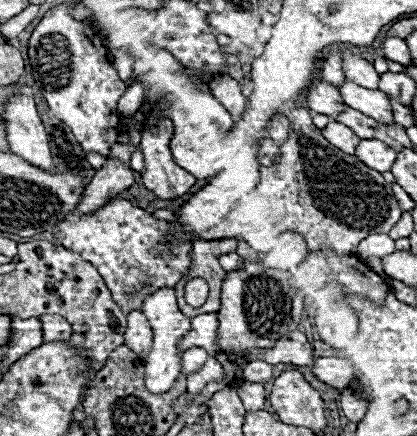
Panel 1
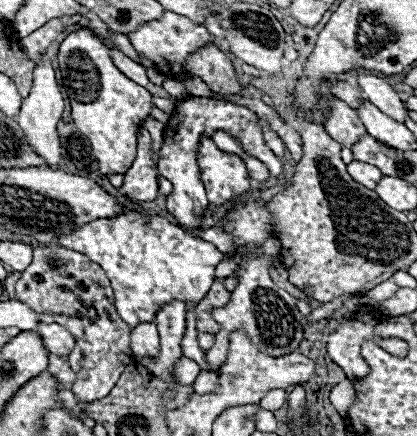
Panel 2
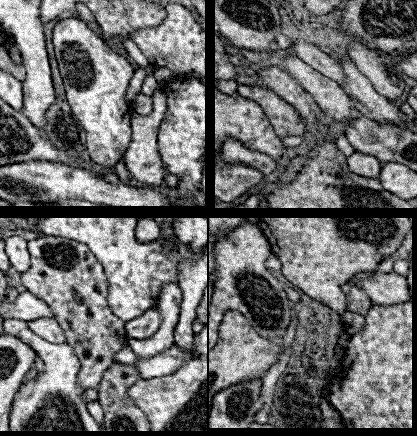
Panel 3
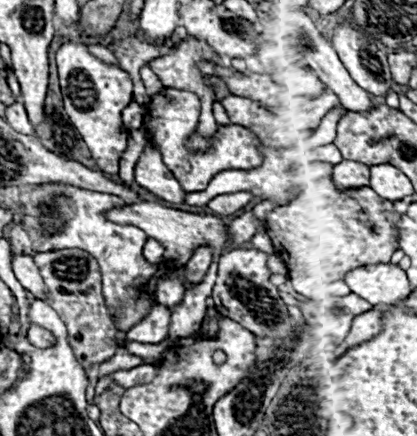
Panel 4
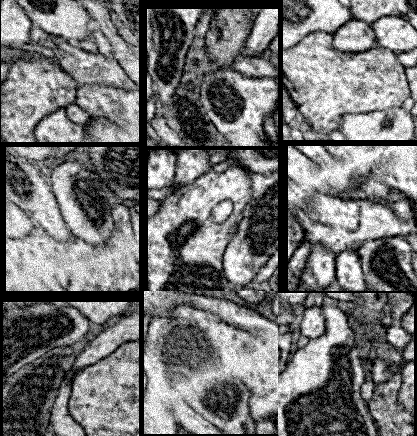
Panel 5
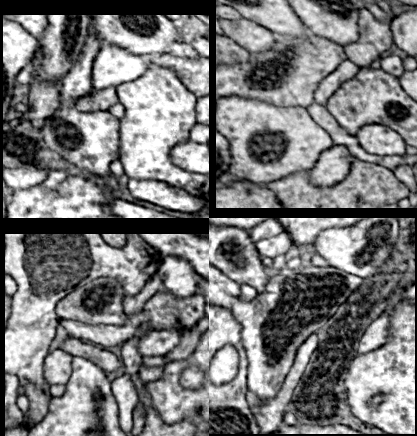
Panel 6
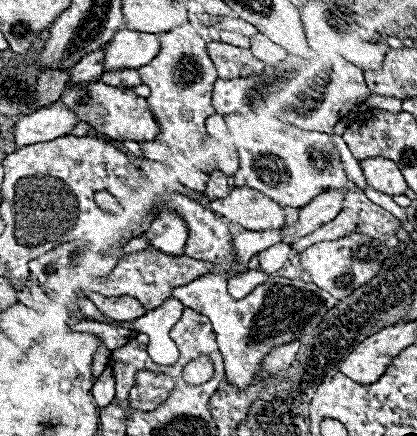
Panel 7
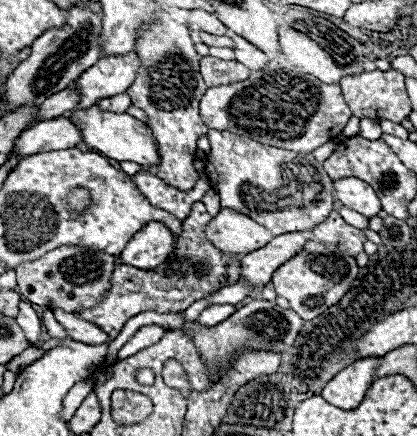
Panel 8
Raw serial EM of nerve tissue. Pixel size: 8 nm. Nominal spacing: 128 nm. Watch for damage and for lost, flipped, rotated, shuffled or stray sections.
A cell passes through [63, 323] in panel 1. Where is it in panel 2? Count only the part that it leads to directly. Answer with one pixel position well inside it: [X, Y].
[57, 339]

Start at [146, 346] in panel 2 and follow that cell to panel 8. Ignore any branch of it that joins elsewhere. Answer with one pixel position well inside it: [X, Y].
[79, 330]

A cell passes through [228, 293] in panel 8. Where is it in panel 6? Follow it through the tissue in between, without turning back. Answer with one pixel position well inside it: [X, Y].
[278, 246]

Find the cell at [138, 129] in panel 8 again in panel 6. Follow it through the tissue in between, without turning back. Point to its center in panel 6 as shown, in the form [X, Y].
[91, 141]

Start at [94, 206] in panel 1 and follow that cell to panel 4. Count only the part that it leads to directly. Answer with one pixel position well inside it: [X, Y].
[151, 172]

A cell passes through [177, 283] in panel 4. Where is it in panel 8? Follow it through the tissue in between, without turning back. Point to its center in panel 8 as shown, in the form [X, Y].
[155, 243]

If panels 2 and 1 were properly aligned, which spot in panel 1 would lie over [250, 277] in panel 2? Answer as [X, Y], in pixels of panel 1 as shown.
[235, 256]

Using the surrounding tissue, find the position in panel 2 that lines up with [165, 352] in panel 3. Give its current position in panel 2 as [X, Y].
[167, 357]

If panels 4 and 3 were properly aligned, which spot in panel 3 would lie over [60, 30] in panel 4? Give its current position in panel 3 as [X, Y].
[54, 11]

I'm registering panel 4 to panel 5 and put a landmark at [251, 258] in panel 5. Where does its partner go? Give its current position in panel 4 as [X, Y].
[240, 408]

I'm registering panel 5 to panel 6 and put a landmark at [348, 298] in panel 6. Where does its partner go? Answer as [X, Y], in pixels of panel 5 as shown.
[60, 335]

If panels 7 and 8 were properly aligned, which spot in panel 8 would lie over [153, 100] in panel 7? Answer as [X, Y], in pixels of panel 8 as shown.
[142, 116]

